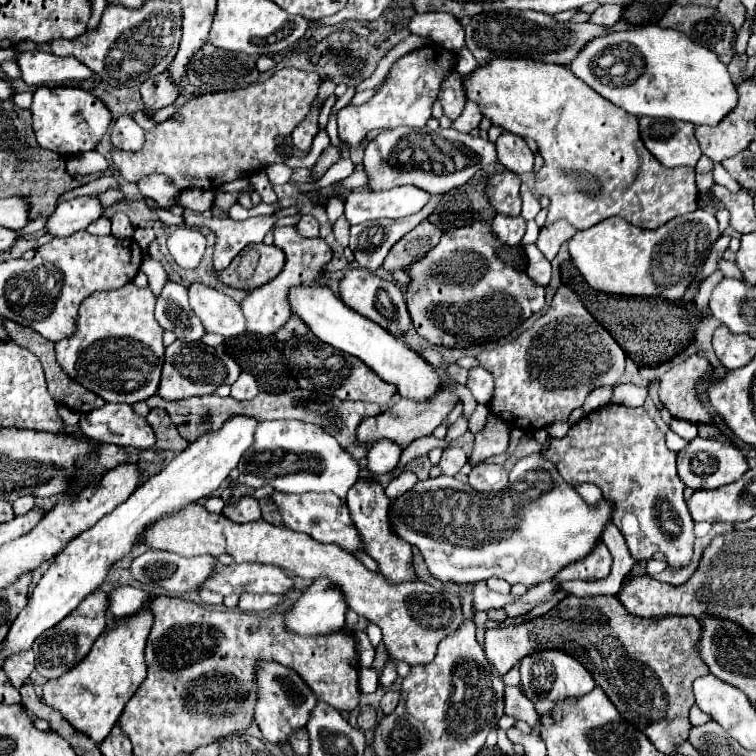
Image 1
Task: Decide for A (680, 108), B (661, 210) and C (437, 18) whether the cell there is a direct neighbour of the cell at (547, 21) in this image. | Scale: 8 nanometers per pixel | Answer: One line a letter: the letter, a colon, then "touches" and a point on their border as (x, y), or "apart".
A: touches (585, 47)
B: touches (524, 58)
C: touches (464, 37)

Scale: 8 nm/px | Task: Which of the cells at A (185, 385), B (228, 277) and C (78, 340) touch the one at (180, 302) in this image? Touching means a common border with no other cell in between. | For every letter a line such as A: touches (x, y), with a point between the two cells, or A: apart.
A: touches (187, 342)
B: apart
C: touches (155, 317)

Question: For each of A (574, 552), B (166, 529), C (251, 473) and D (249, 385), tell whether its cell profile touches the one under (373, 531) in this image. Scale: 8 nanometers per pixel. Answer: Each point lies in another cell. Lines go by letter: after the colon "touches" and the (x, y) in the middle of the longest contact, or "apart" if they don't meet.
A: touches (393, 527)
B: touches (396, 582)
C: touches (350, 488)
D: apart

